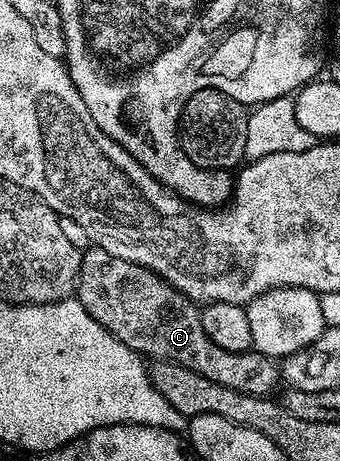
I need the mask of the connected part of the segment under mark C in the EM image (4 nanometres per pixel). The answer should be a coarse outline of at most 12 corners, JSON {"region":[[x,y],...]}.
{"region":[[81,256],[75,297],[146,359],[272,395],[279,366],[227,352],[198,303],[146,266]]}

